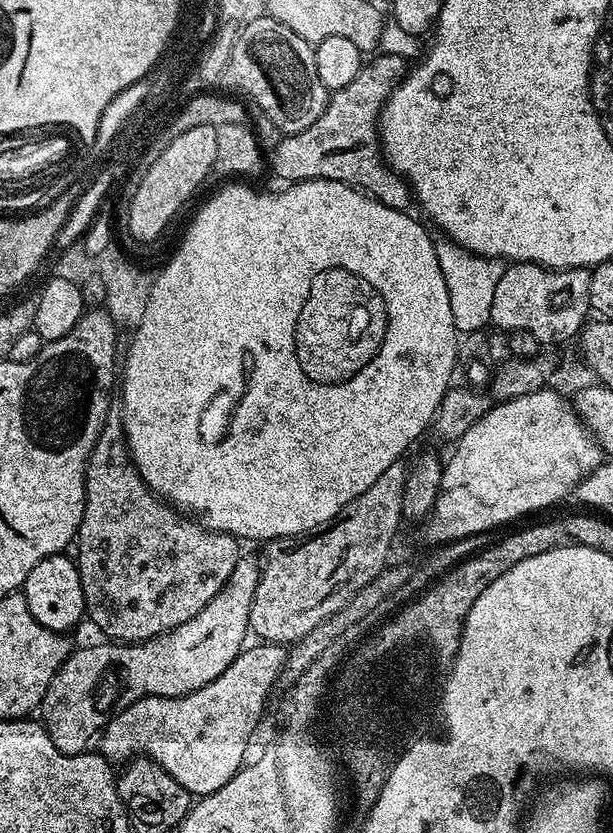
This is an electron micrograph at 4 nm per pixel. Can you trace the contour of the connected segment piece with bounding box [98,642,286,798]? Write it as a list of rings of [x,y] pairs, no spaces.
[[[267,642],[257,645],[257,648],[245,647],[238,658],[234,658],[234,662],[226,666],[218,678],[214,678],[214,682],[194,690],[188,696],[144,696],[138,702],[119,709],[98,737],[99,755],[113,765],[120,766],[137,754],[143,754],[196,798],[222,790],[222,786],[226,786],[226,782],[230,782],[230,778],[234,778],[245,767],[244,755],[256,732],[256,723],[264,716],[264,703],[276,679],[279,676],[281,679],[286,668],[286,652],[281,645]]]

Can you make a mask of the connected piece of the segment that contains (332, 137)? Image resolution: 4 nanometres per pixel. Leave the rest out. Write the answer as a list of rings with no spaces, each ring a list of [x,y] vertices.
[[[392,52],[380,55],[373,55],[365,63],[350,86],[342,86],[329,95],[328,109],[314,126],[279,137],[272,152],[272,168],[284,182],[337,180],[368,193],[391,208],[404,210],[409,207],[408,203],[413,203],[412,189],[385,161],[378,123],[388,95],[406,75],[406,63]]]

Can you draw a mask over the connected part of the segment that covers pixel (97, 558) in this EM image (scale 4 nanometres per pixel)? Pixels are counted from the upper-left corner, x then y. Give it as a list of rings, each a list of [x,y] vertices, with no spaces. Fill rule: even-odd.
[[[116,414],[109,415],[104,423],[84,471],[84,513],[78,533],[79,544],[78,567],[84,611],[87,619],[92,619],[97,630],[105,632],[108,635],[105,637],[112,642],[149,640],[182,626],[182,622],[190,622],[190,618],[226,586],[226,578],[230,578],[242,555],[242,544],[236,537],[209,531],[195,519],[185,518],[148,489],[132,462],[128,443],[124,440],[124,426]]]

